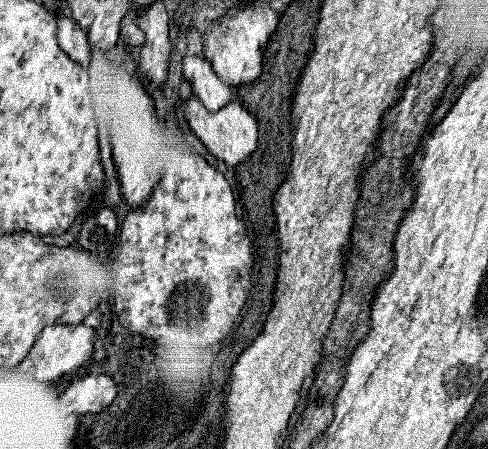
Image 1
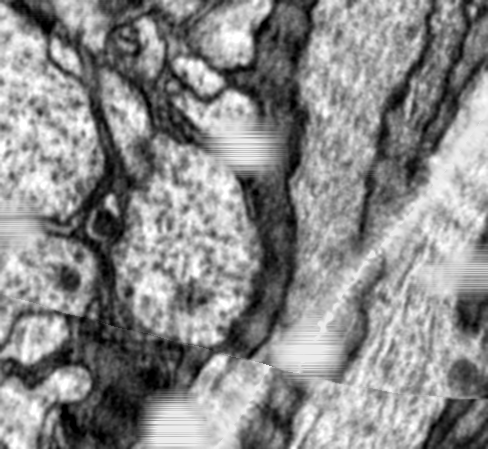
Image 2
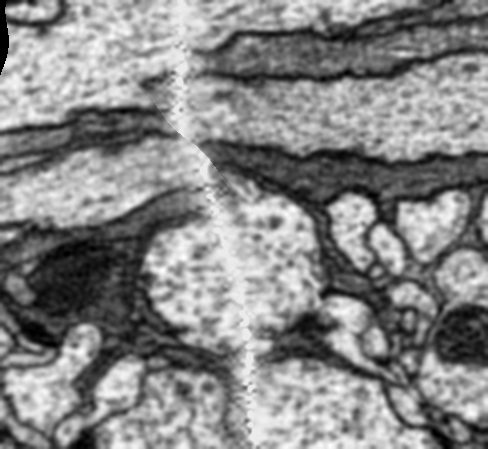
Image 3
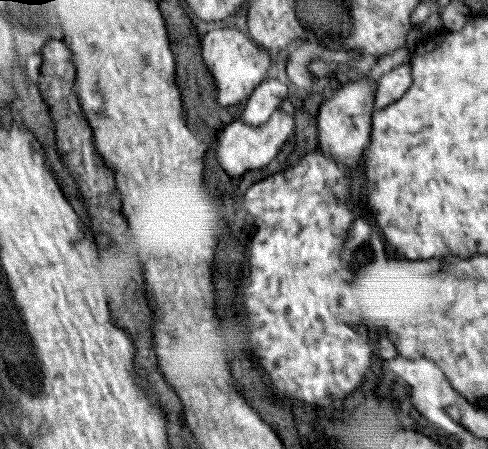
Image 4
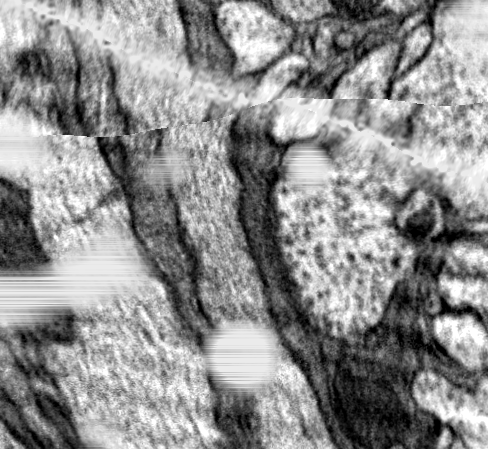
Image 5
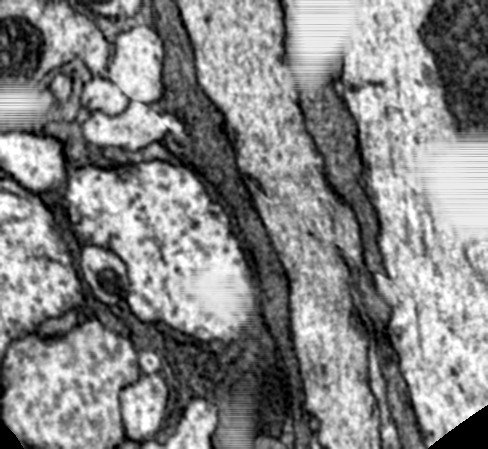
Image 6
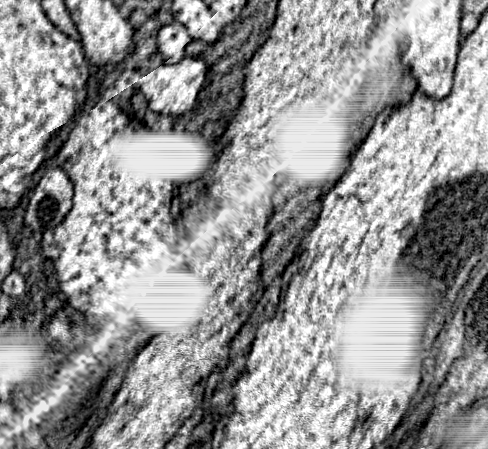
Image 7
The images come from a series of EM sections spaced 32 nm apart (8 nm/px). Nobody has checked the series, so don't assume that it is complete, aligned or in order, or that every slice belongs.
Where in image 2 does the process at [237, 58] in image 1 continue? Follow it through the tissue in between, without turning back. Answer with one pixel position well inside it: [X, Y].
[225, 33]

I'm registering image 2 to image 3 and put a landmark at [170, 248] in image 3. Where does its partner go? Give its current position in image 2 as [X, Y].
[207, 325]

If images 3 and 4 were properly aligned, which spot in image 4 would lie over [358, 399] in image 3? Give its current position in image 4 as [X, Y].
[396, 133]

